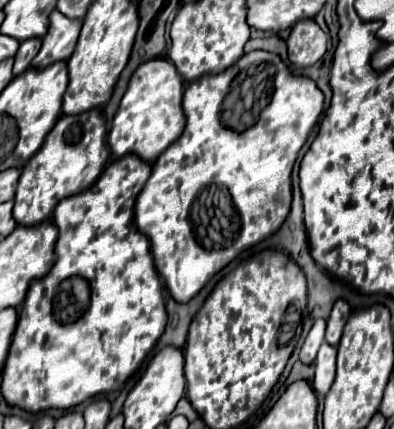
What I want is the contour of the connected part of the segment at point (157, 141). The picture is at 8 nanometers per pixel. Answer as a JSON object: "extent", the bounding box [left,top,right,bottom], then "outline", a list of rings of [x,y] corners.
{"extent":[109,57,185,163],"outline":[[[157,57],[141,63],[131,75],[109,131],[109,147],[113,155],[123,157],[135,153],[147,163],[153,163],[185,129],[185,113],[181,109],[183,89],[183,79],[169,59]]]}

